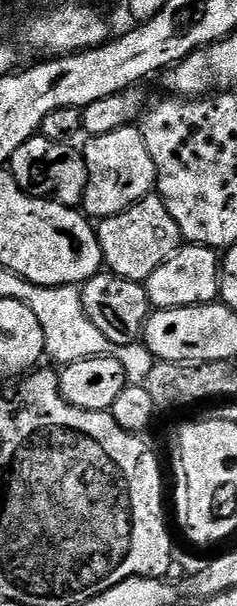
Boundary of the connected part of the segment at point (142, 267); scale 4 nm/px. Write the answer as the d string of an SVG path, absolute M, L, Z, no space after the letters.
M158 193L149 194L141 201L129 205L121 213L110 215L108 219L104 219L98 224L97 230L106 270L112 275L119 275L123 279L141 284L146 284L153 269L157 269L157 265L165 265L165 261L169 261L169 257L173 257L173 253L178 251L184 242L177 221L173 221L173 213L169 213L165 201Z

